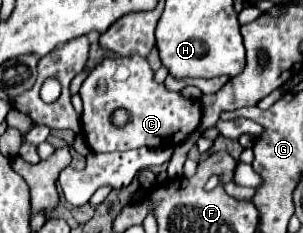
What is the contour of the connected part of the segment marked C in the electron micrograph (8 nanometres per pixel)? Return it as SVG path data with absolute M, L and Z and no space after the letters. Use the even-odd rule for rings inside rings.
M119 57L119 59L105 59L99 63L97 69L89 73L89 77L83 81L79 89L81 101L83 101L83 131L87 145L95 153L107 153L107 151L127 151L137 147L175 147L179 145L189 133L193 133L199 127L201 121L201 101L197 99L185 99L179 93L167 91L163 85L153 81L153 71L145 57ZM125 107L131 111L131 123L125 127L111 125L109 117L113 109Z

